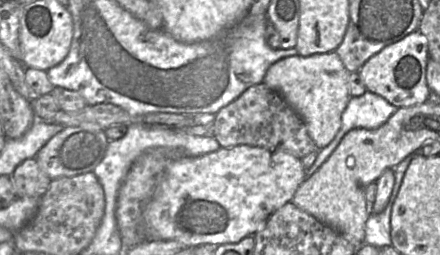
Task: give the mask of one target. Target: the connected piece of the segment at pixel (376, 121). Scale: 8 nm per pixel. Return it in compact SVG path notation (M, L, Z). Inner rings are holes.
M366 92L359 97L350 96L341 116L341 128L335 138L325 148L318 150L317 158L306 178L310 178L331 156L343 137L353 129L373 130L382 126L398 110L383 97Z

